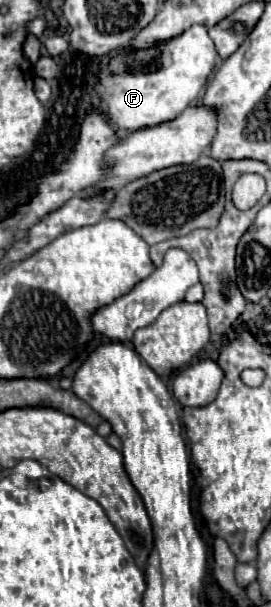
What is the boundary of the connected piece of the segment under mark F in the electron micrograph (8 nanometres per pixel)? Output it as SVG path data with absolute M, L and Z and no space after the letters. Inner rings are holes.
M193 25L183 35L175 37L171 41L165 41L157 47L151 47L151 49L143 49L143 51L135 51L135 53L121 51L97 75L99 83L105 83L105 91L99 95L101 103L107 109L107 113L111 115L111 121L115 125L119 125L119 129L137 131L137 129L145 129L145 127L153 127L153 125L171 121L189 103L193 103L195 99L201 97L201 91L205 89L209 75L215 71L215 57L217 57L215 45L203 25Z

